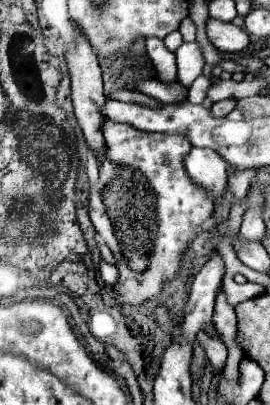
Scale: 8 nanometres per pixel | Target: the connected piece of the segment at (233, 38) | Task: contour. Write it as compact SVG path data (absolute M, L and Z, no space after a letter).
M218 19L206 21L206 35L208 35L210 43L224 53L238 53L238 51L246 49L250 43L248 33L244 29L232 25L232 23L226 23L226 21L218 21Z

